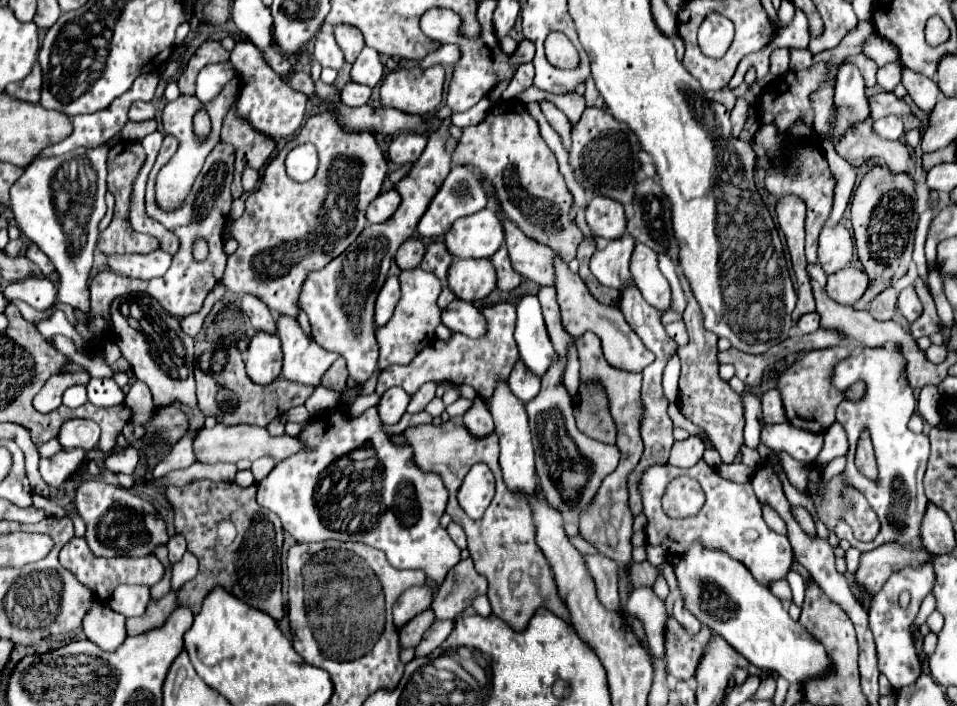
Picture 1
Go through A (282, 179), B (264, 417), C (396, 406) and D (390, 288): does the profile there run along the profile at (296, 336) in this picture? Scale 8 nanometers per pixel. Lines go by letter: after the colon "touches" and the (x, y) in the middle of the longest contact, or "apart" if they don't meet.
A: touches (287, 316)
B: touches (297, 384)
C: apart
D: apart

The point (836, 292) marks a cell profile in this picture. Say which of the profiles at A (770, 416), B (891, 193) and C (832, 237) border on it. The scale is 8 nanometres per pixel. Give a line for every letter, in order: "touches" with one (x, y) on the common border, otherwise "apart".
A: apart
B: touches (867, 285)
C: touches (840, 269)

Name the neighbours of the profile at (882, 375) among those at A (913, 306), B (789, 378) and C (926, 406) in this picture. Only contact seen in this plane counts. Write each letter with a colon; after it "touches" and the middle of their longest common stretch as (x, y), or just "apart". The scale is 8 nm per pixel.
A: apart
B: touches (837, 366)
C: touches (916, 402)

